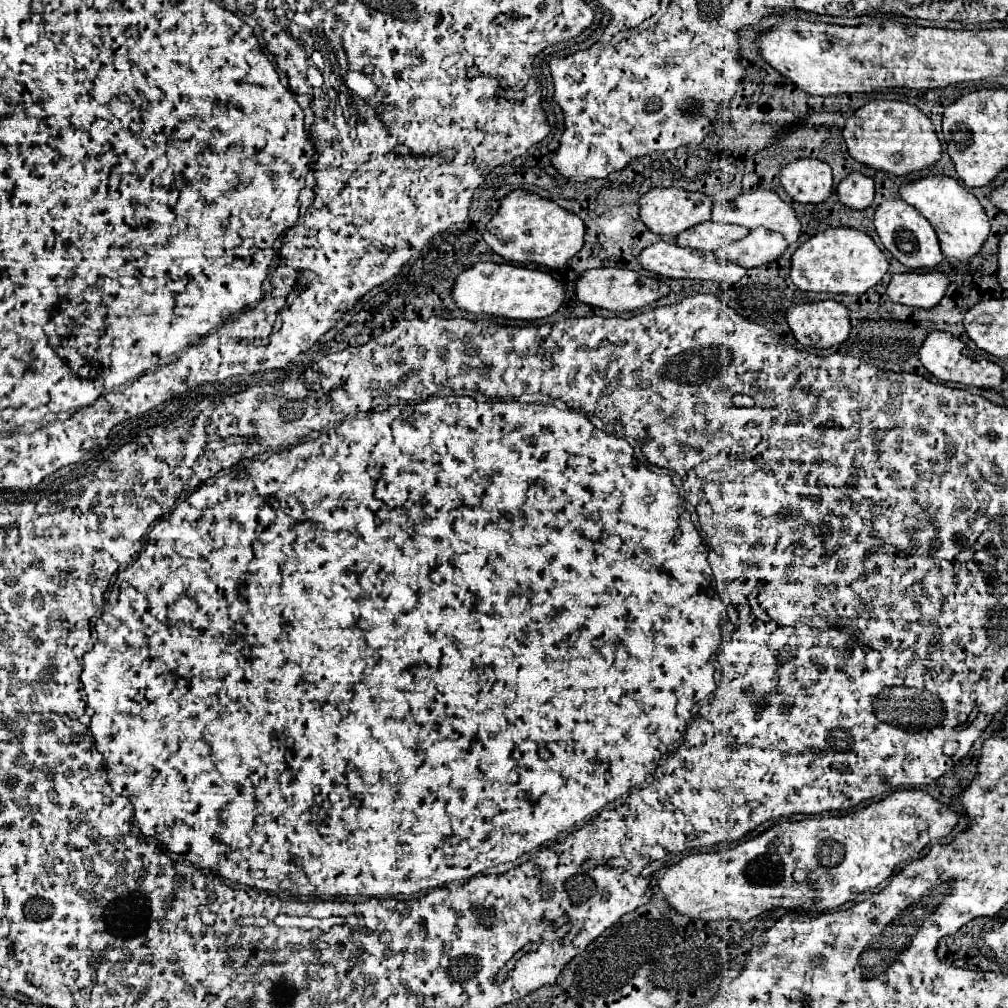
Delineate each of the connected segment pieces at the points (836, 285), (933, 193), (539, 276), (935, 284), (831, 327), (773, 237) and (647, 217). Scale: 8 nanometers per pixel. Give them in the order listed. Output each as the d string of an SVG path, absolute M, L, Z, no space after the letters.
M830 227L806 239L792 255L790 279L802 291L862 295L888 271L888 259L870 235L852 227Z
M928 175L928 177L920 177L916 181L902 183L900 197L908 205L918 209L930 221L930 225L934 227L934 231L940 239L942 253L950 261L952 259L968 261L974 253L980 251L982 243L986 241L986 237L990 233L990 223L988 223L988 217L986 217L980 201L952 177Z
M476 263L458 275L452 287L454 303L472 315L506 317L516 321L536 321L552 315L564 299L564 287L548 273L512 263Z
M928 271L928 273L898 273L888 283L888 297L896 303L910 307L934 307L944 297L950 279L946 273Z
M834 299L794 305L786 309L786 321L794 337L808 347L834 347L850 333L848 309Z
M756 227L744 239L720 247L718 251L714 251L714 255L718 261L734 261L748 269L776 261L786 251L786 247L788 243L780 233Z
M654 187L648 193L644 193L638 203L640 203L640 219L646 223L646 227L666 237L676 237L678 233L708 221L712 209L712 199L708 195L678 187Z

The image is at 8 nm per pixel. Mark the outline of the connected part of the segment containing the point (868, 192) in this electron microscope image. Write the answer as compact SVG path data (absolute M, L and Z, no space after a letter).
M852 171L848 177L842 179L842 183L838 183L836 191L838 191L840 201L846 207L866 209L868 205L872 205L872 199L874 199L874 181L872 177Z

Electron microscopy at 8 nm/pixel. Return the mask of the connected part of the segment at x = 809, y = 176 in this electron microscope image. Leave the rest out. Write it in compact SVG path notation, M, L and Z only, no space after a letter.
M796 159L780 169L780 183L798 203L822 203L832 193L832 171L820 159Z

